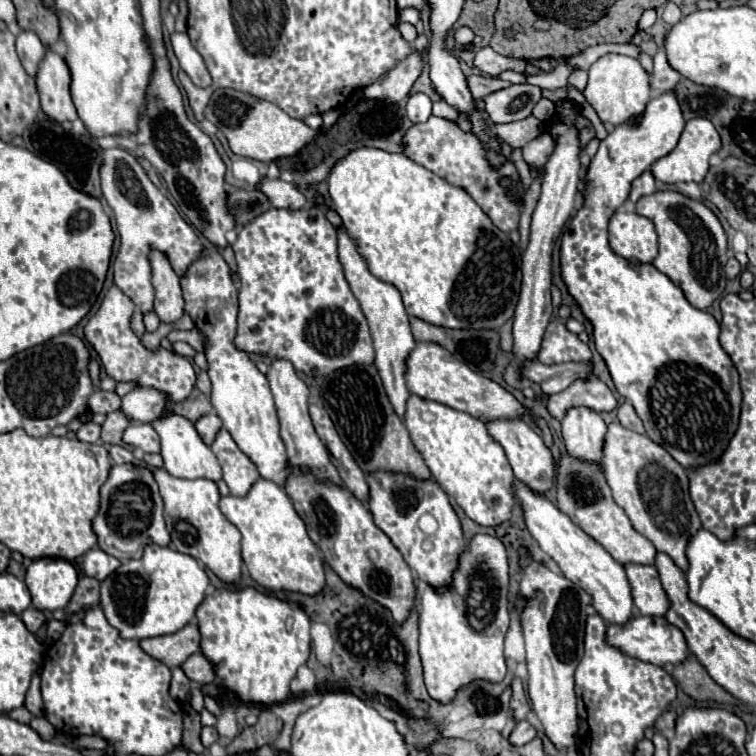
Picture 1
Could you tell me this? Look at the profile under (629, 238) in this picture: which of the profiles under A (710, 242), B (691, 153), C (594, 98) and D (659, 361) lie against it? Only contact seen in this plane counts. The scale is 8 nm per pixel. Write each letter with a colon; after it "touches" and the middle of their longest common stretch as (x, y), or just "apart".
A: touches (654, 230)
B: apart
C: apart
D: touches (613, 250)

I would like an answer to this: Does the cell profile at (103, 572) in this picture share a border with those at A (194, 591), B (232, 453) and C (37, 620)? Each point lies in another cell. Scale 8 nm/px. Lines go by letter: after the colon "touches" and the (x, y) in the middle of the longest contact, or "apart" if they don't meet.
A: touches (112, 573)
B: apart
C: apart

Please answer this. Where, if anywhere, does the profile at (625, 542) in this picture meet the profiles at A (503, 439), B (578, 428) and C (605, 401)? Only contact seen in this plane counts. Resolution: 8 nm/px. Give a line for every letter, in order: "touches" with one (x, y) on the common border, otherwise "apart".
A: touches (554, 475)
B: touches (582, 458)
C: apart

